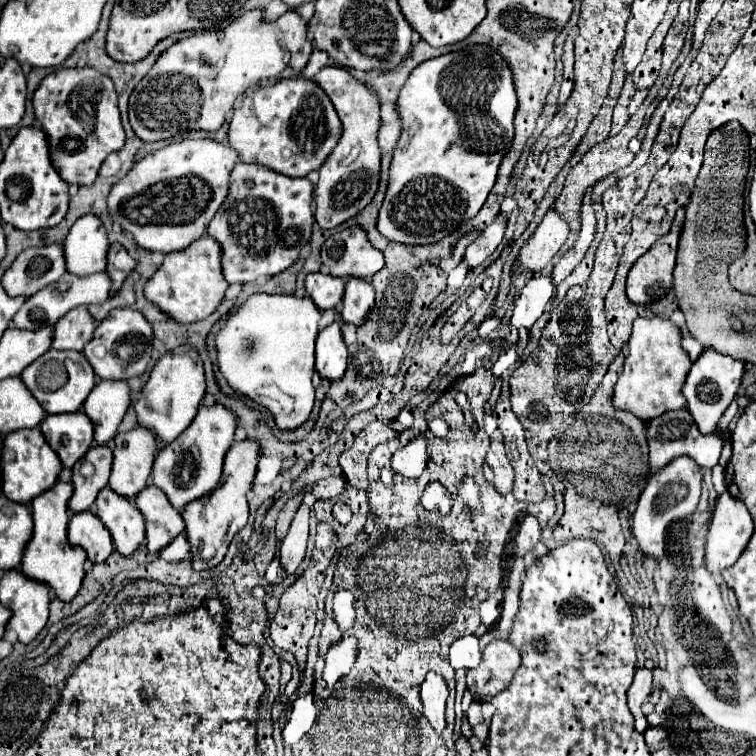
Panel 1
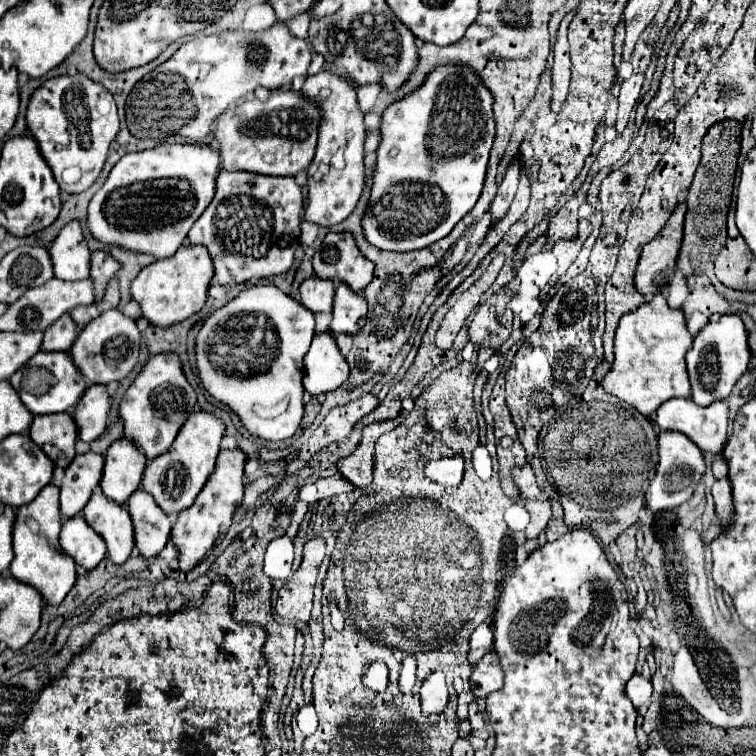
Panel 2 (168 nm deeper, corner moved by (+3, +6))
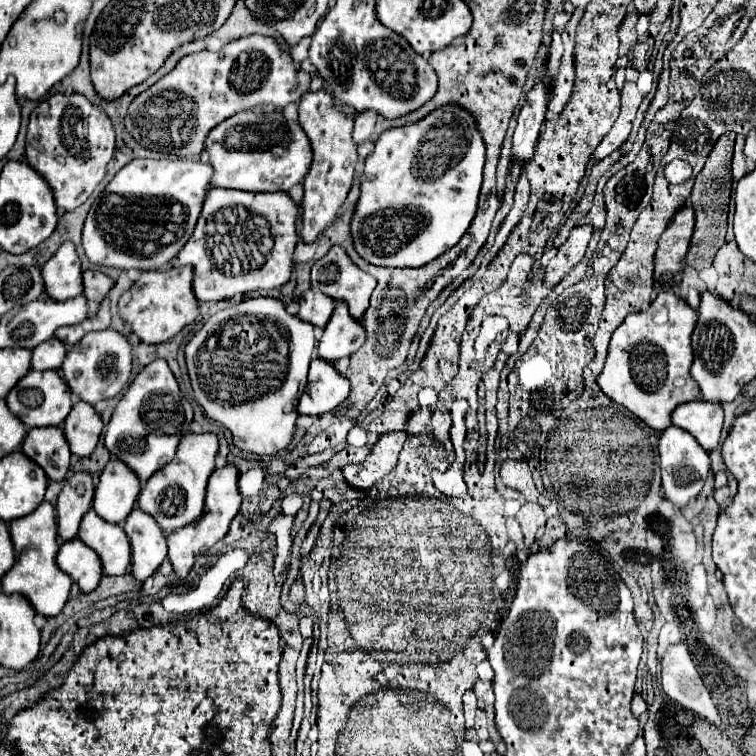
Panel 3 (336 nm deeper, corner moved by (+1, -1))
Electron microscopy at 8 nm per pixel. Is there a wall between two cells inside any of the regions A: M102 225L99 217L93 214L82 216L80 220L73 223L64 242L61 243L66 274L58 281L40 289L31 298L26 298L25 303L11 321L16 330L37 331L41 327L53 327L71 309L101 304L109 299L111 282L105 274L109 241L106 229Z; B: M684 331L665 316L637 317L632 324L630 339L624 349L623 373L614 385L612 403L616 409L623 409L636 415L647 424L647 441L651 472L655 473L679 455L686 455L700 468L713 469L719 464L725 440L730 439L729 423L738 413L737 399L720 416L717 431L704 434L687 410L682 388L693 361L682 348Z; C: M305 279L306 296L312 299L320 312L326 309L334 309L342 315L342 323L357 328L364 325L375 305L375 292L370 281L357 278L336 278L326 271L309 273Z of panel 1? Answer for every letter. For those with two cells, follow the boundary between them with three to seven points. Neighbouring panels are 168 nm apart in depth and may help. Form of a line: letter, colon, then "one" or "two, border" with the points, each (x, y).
A: two, border (104, 271), (90, 274), (87, 277), (78, 277), (67, 272)
B: two, border (685, 408), (667, 410), (651, 418), (646, 423)
C: two, border (345, 279), (342, 295), (338, 310)

